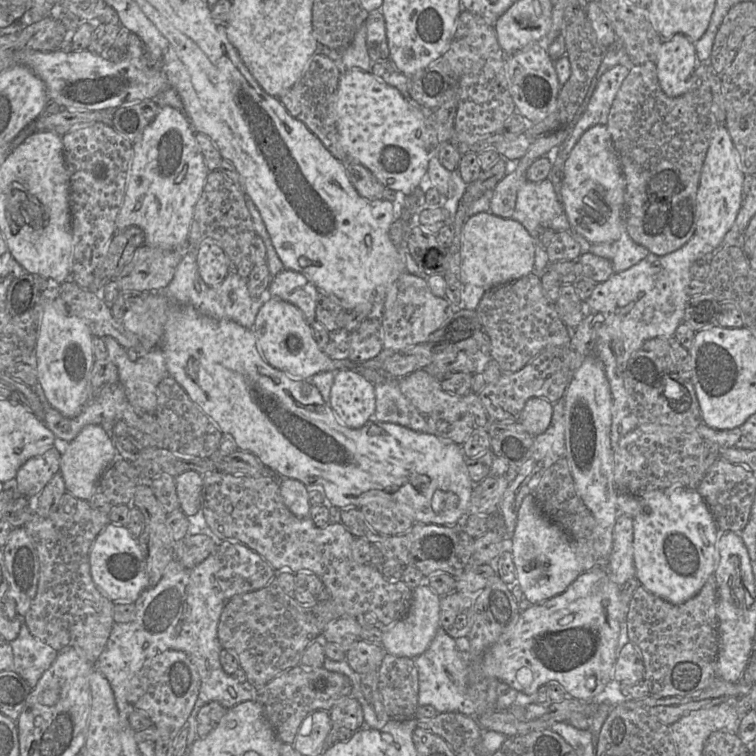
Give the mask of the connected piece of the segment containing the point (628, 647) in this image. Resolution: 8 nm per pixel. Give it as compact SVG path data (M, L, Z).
M632 643L625 644L614 666L614 679L618 683L634 686L644 680L645 667L641 653Z

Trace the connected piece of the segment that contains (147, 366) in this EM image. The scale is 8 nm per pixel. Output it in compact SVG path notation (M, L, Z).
M104 336L102 339L107 347L108 358L117 366L119 383L136 414L155 414L157 386L168 376L162 351L152 349L143 357L132 361L127 349L114 337Z

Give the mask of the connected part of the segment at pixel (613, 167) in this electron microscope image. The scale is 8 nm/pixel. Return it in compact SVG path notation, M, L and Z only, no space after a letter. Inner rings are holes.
M606 125L586 130L574 146L563 169L561 204L572 228L598 244L617 240L624 222L625 181Z

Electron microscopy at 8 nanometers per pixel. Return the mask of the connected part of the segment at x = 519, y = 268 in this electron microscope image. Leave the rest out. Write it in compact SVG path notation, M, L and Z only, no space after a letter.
M490 211L466 219L461 251L462 308L477 310L486 292L527 276L534 271L535 241L513 218L504 219Z

